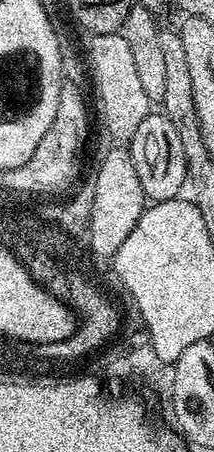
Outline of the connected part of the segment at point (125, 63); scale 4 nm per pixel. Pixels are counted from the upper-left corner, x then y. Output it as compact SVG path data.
M119 32L110 34L89 35L88 39L88 72L92 75L92 88L96 91L96 108L100 111L100 120L104 128L113 136L113 141L131 141L134 130L142 126L142 122L150 115L150 101L146 98L146 90L138 79L134 57L130 55L130 46L126 46L126 38L122 38Z

